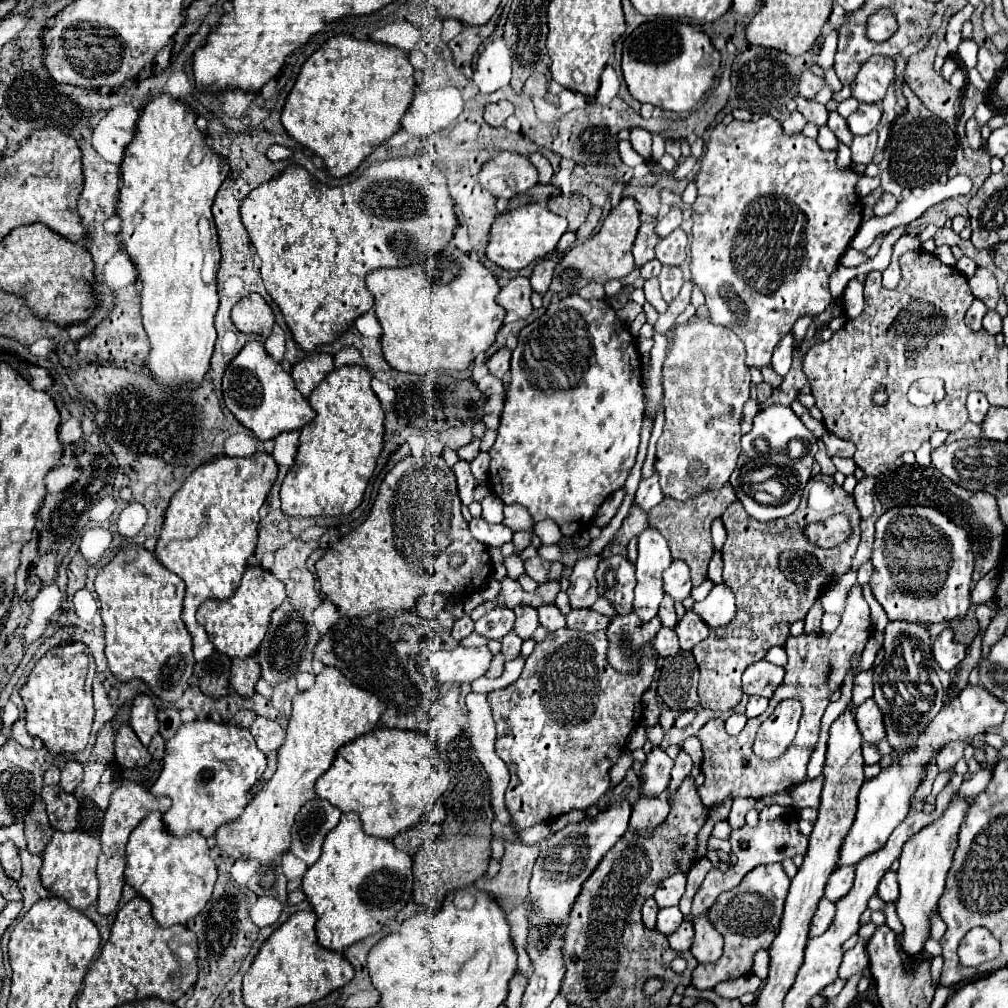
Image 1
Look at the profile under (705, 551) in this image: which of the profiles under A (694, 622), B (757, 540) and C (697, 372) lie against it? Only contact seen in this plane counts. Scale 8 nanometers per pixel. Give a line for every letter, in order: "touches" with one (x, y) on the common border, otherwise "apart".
A: apart
B: touches (728, 506)
C: touches (696, 495)

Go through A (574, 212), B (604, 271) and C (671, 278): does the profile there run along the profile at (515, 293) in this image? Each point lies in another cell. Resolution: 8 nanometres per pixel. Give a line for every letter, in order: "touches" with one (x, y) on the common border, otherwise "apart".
A: apart
B: apart
C: apart

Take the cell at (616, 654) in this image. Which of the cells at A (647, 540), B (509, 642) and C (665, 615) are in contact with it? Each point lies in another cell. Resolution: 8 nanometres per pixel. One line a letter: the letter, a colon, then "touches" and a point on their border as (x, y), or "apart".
A: touches (641, 619)
B: apart
C: touches (660, 620)

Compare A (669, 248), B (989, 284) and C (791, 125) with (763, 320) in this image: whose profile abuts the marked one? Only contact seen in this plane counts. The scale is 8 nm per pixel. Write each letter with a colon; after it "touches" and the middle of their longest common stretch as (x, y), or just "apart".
A: touches (688, 247)
B: apart
C: touches (785, 133)

